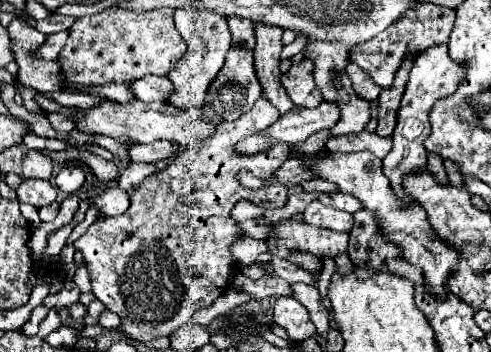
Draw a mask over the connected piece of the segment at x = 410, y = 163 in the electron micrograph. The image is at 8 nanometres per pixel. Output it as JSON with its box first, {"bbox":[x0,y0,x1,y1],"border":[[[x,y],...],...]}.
{"bbox":[383,45,465,197],"border":[[[433,45],[425,49],[425,53],[417,55],[413,69],[409,73],[409,81],[405,87],[405,95],[403,95],[399,113],[397,113],[397,127],[393,131],[393,149],[383,159],[383,171],[389,177],[393,189],[399,193],[399,197],[405,195],[401,187],[401,177],[405,173],[425,169],[427,165],[427,151],[423,147],[423,141],[431,133],[429,109],[433,107],[437,99],[453,95],[457,91],[457,85],[461,83],[461,77],[465,77],[465,69],[461,71],[461,65],[457,65],[457,61],[451,61],[447,53],[447,45]]]}

